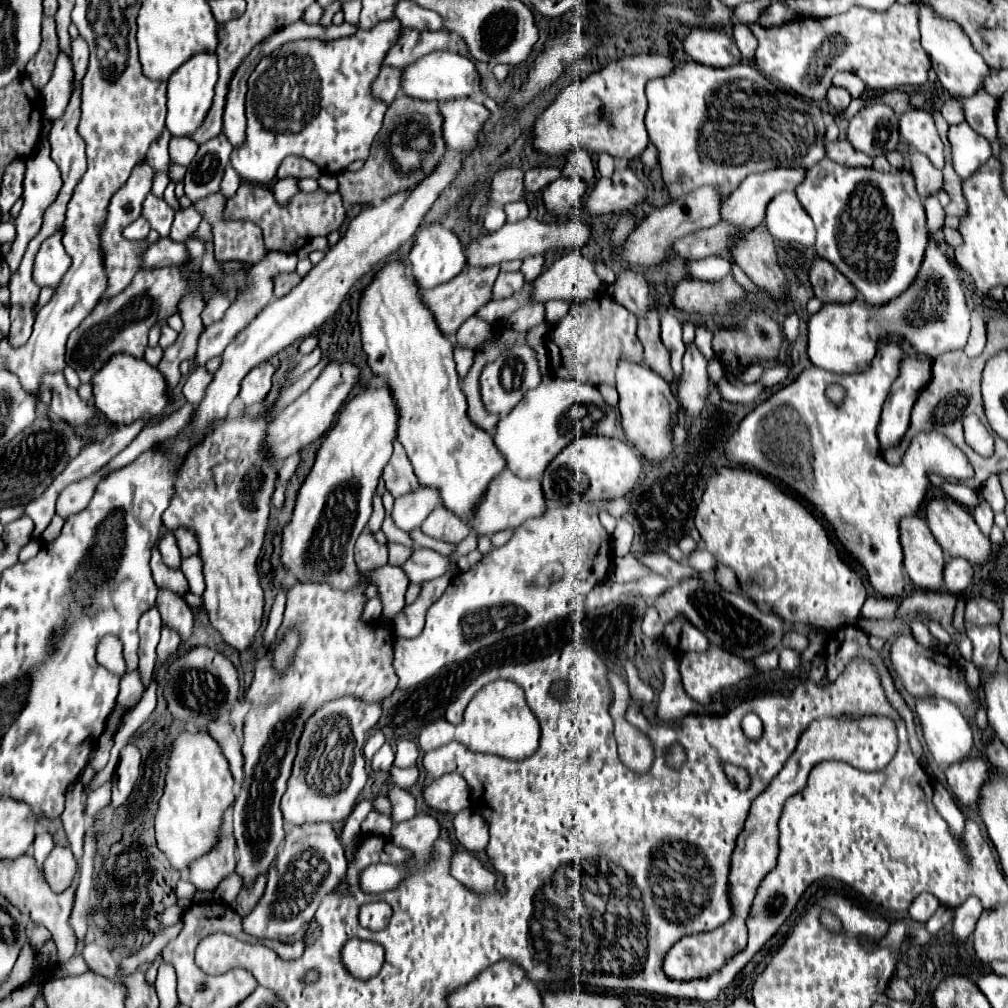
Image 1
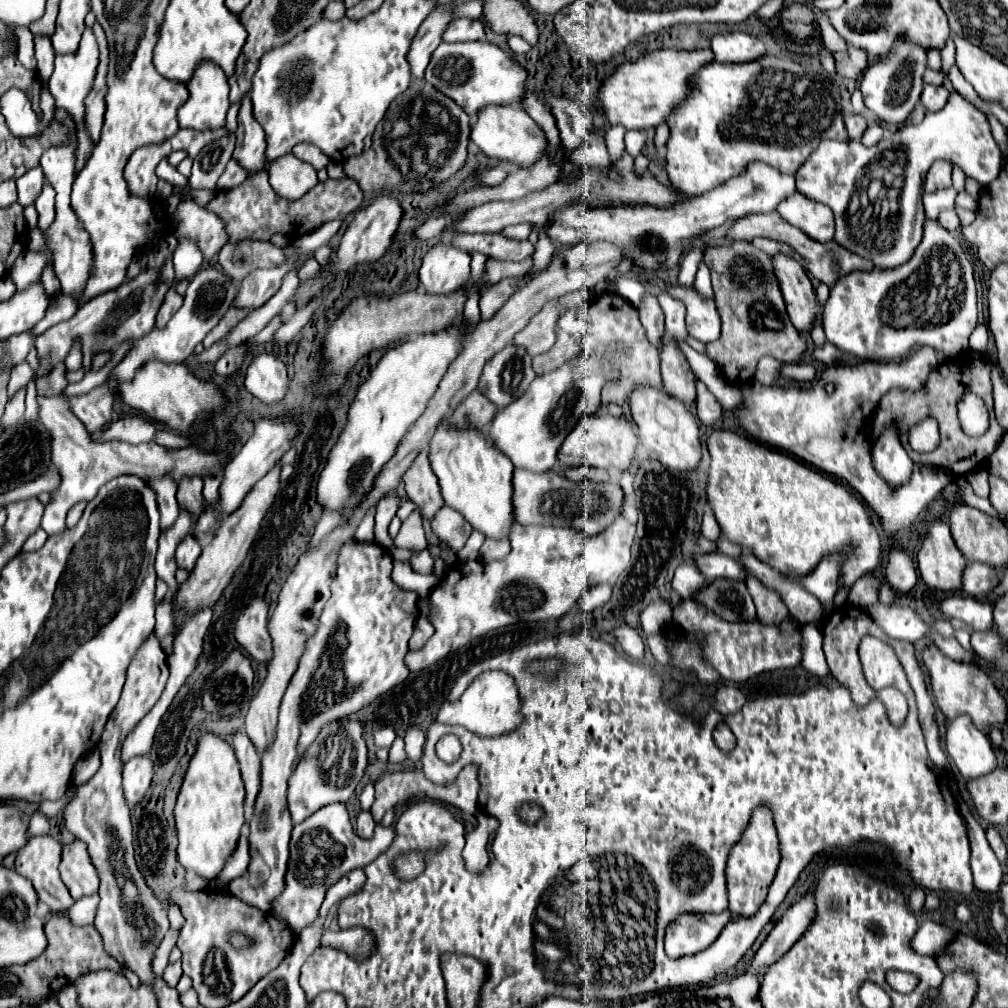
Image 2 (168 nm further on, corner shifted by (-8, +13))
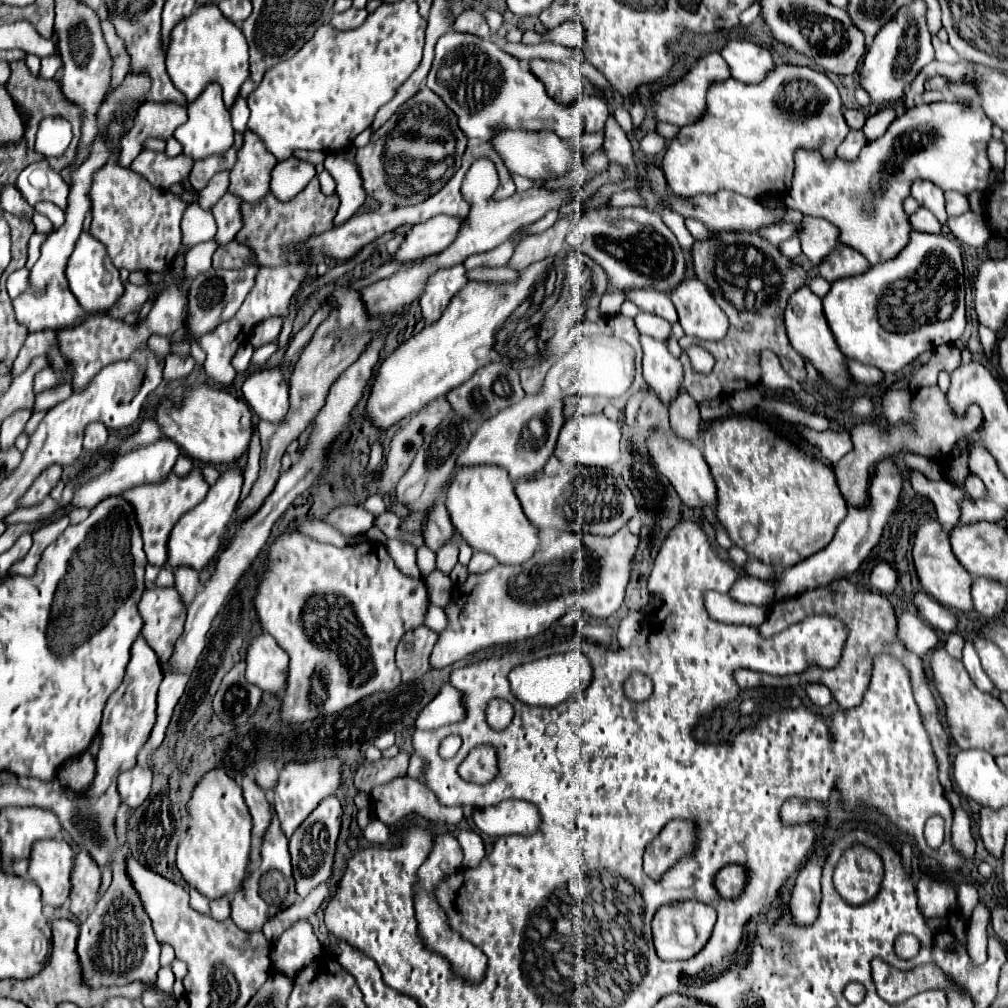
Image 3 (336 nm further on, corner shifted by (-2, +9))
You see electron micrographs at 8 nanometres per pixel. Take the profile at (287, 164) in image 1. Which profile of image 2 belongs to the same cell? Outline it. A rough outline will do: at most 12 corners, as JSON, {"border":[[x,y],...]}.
{"border":[[298,144],[292,150],[316,170],[326,168],[328,156],[316,146]]}

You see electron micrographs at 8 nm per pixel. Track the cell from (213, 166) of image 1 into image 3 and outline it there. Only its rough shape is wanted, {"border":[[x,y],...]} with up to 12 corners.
{"border":[[236,148],[194,162],[190,184],[200,192],[222,170],[232,170]]}

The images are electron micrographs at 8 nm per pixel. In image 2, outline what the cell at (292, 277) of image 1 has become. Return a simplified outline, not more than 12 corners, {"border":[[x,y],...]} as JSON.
{"border":[[228,242],[218,264],[234,280],[274,268],[284,252],[272,242]]}

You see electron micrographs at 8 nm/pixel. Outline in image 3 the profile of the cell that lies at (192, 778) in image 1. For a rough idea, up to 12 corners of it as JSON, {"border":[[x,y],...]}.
{"border":[[222,768],[186,804],[176,850],[184,880],[208,900],[246,876],[250,814]]}

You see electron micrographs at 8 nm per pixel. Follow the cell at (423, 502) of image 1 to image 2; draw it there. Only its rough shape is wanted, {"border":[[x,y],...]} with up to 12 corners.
{"border":[[384,496],[376,504],[374,540],[394,548],[388,524],[398,510],[400,498]]}

